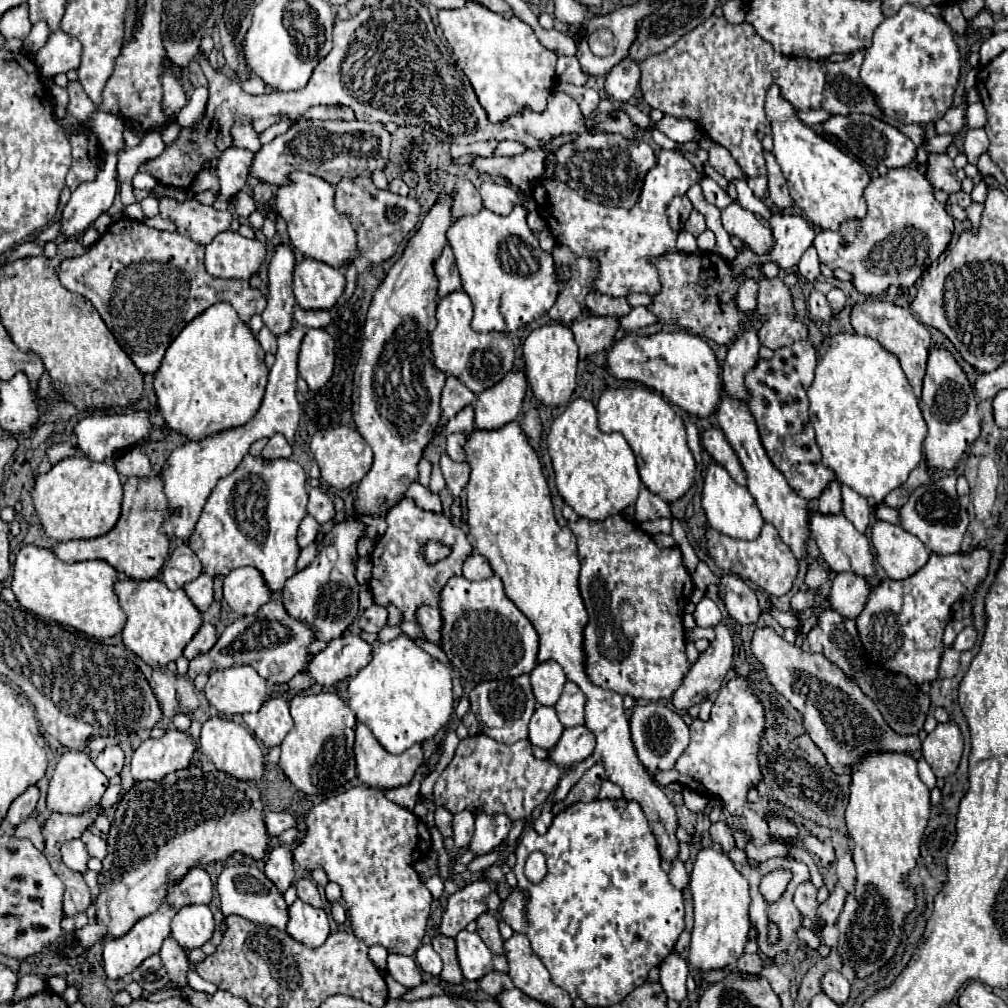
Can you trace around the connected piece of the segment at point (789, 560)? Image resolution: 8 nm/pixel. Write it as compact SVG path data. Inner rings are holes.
M764 523L760 537L754 539L754 541L736 541L736 539L730 539L726 535L720 535L712 527L706 527L706 535L704 537L706 537L706 547L708 547L710 557L714 559L714 563L722 571L728 571L728 573L752 579L766 593L776 595L776 597L786 595L790 591L792 581L794 581L794 577L798 573L798 561L792 555L790 547L780 539L780 535L774 529L774 525Z

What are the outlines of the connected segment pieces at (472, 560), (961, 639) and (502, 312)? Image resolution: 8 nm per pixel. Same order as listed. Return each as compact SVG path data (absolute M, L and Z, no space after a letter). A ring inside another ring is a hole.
M474 551L466 563L464 563L464 577L470 581L480 581L480 579L488 579L492 577L494 571L490 567L490 563L486 561L486 557L482 557L478 551Z
M964 627L964 629L958 633L958 637L956 637L956 641L954 641L952 647L954 647L956 651L966 651L966 649L972 649L974 643L976 643L976 629L974 629L974 627Z
M520 205L506 217L490 209L460 217L446 235L456 255L462 287L474 303L474 331L518 331L542 317L554 305L556 295L566 287L566 281L558 279L552 255L540 249L538 239L526 223L526 209Z

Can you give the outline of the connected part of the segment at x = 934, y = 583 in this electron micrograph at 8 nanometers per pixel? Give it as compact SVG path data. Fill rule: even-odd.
M974 547L972 553L932 553L928 563L908 579L880 581L856 617L858 635L868 661L890 673L904 675L912 683L932 683L938 677L944 651L942 633L952 619L952 605L964 599L966 593L972 595L976 591L986 579L988 563L990 551L984 547Z

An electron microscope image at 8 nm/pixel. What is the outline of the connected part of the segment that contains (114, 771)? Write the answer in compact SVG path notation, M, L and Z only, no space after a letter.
M110 745L106 747L102 753L98 753L94 757L94 765L110 779L114 775L118 775L122 771L122 765L124 765L124 753L118 745Z

